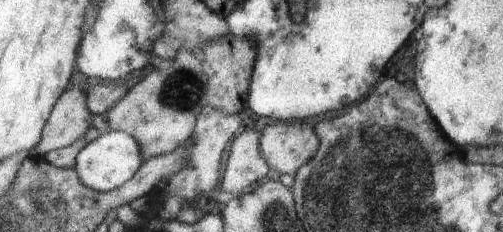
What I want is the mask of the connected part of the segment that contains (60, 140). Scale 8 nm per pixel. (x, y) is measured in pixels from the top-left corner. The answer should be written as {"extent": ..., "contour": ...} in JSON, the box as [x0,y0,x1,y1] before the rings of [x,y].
{"extent":[28,87,92,157],"contour":[[[78,87],[69,88],[54,106],[47,120],[43,136],[36,148],[28,151],[28,157],[44,157],[48,150],[64,148],[82,138],[92,120],[91,109],[86,108],[86,94]]]}

